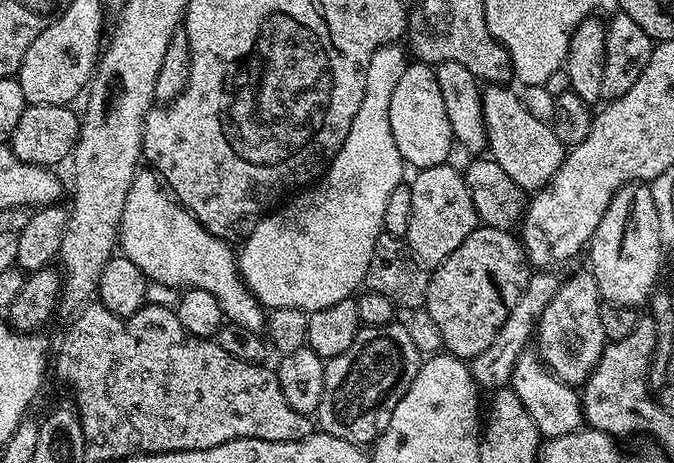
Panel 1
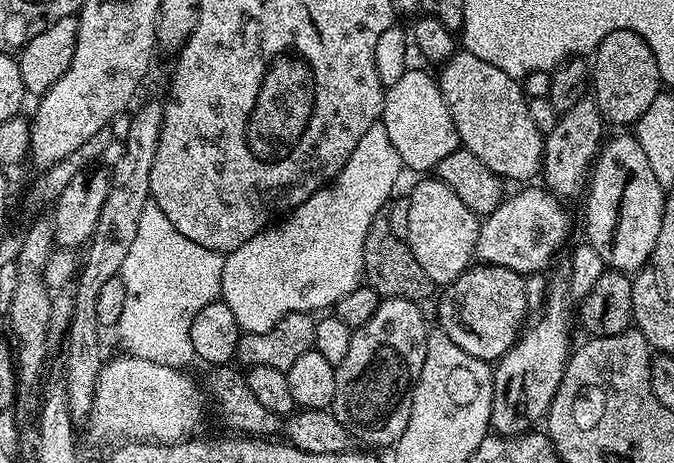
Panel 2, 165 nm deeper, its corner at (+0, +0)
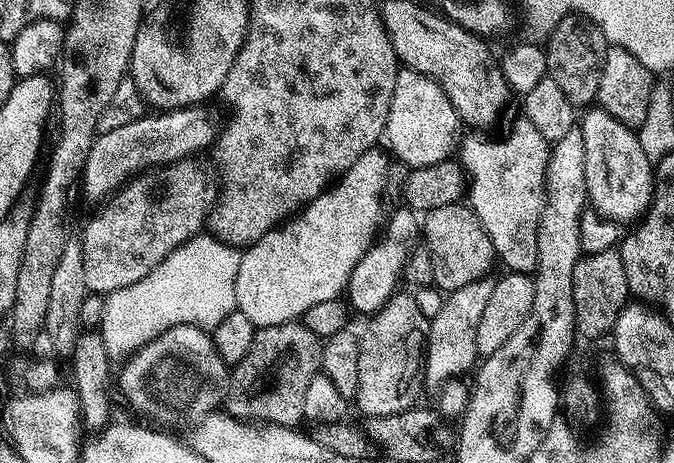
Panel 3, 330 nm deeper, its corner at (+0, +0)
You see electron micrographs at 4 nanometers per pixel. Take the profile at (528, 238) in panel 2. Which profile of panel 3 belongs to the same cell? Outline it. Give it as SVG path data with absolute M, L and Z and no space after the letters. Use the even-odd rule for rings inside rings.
M491 275L470 282L465 288L447 293L441 302L441 310L430 319L428 338L424 350L423 379L435 386L445 381L463 377L463 372L471 373L478 360L476 351L476 327L482 310L486 310L486 297L494 290L496 280ZM468 295L468 296L466 296ZM473 363L473 364L472 364Z

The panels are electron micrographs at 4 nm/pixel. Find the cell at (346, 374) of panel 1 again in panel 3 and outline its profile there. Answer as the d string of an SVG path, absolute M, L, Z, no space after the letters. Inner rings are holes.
M403 290L397 291L371 317L365 332L359 333L360 349L358 350L358 384L355 407L361 408L364 416L385 416L398 414L402 410L413 407L417 403L416 395L422 385L424 370L424 350L428 338L430 320L423 316L412 294Z

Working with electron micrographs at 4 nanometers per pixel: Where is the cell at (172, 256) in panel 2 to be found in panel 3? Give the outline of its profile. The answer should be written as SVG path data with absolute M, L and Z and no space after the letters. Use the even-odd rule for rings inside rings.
M211 234L192 236L161 260L148 275L105 297L99 336L111 361L122 362L158 334L178 325L211 330L236 308L241 253Z

